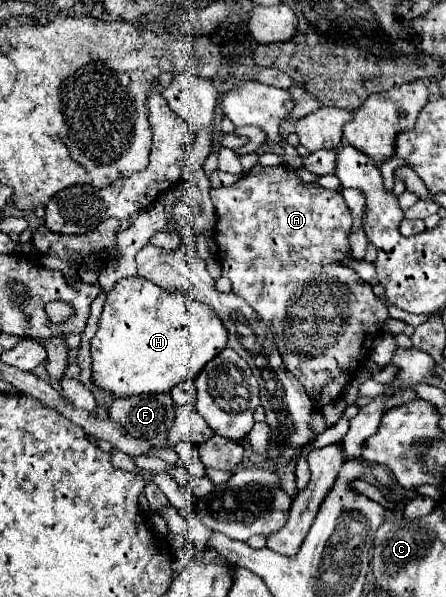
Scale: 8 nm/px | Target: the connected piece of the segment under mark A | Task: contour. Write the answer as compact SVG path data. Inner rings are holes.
M255 165L231 187L211 189L211 201L217 211L215 241L221 255L221 273L231 279L233 293L249 301L259 317L281 339L281 357L289 373L305 387L311 399L329 395L337 399L353 381L365 357L371 353L371 341L379 335L381 325L389 319L371 285L361 281L355 271L341 269L351 259L347 235L351 231L351 213L339 191L323 189L317 183L303 183L291 167Z

